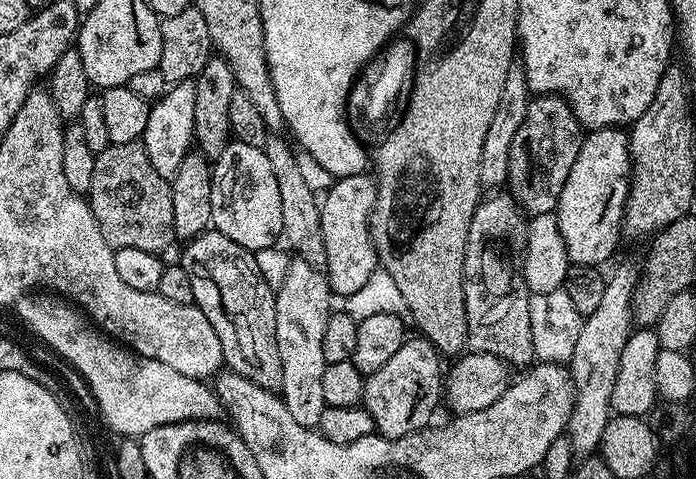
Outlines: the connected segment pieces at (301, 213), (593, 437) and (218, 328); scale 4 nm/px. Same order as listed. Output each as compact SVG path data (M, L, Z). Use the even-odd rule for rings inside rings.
M280 134L269 135L263 146L266 158L270 158L270 166L274 170L274 179L278 182L278 195L282 198L282 236L285 241L288 239L287 247L299 259L308 264L323 266L326 262L326 246L322 242L320 229L320 200L312 193L312 184L307 174L300 169L295 154L282 137Z
M624 264L611 277L607 277L605 293L597 310L583 317L584 325L574 345L570 361L572 385L576 401L568 419L566 435L576 458L593 455L600 447L600 439L606 430L612 411L614 378L618 376L618 358L622 358L622 346L634 330L634 297L638 287L638 272Z
M215 230L195 236L183 248L184 253L178 256L178 263L190 274L196 307L202 310L202 314L206 314L206 318L210 318L210 326L214 326L214 334L218 334L218 342L222 342L224 364L242 378L254 382L255 386L276 392L282 386L282 358L278 358L276 337L276 293L259 273L253 253L238 246L238 242L230 242L226 234Z

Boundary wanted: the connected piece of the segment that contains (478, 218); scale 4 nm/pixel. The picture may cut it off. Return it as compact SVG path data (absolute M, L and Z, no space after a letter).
M500 190L489 198L481 199L474 210L474 218L470 218L470 234L466 238L466 254L464 255L464 301L466 302L466 326L468 327L467 347L473 352L482 354L494 354L494 358L504 361L513 369L524 370L536 360L536 351L532 341L532 331L530 330L530 306L532 305L530 293L524 281L524 247L528 237L528 220L515 198L507 191Z

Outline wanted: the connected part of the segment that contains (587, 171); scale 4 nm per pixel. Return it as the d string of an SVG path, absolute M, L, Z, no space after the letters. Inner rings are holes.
M624 128L591 129L578 150L574 166L570 166L570 178L566 178L566 186L562 186L554 213L573 265L603 266L615 254L622 241L624 208L628 205L631 178L628 132Z

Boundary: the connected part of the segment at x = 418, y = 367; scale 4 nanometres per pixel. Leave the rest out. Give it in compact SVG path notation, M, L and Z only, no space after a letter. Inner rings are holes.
M405 339L402 350L397 350L390 359L374 370L364 381L362 406L374 418L376 432L387 440L397 440L411 432L422 432L433 423L432 415L442 404L441 353L429 340Z

